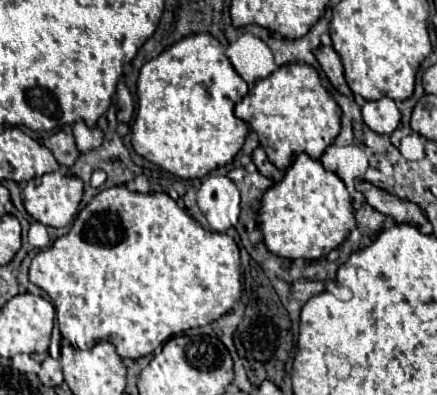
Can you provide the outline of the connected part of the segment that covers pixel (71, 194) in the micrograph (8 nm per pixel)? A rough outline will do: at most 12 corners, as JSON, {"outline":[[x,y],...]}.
{"outline":[[49,172],[23,190],[31,218],[61,228],[73,222],[83,182]]}

